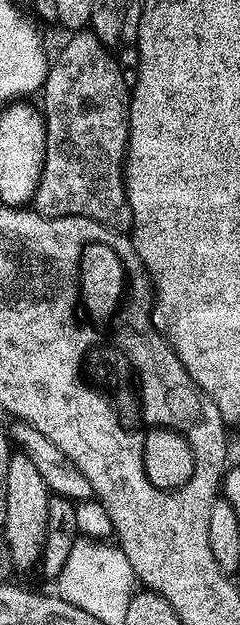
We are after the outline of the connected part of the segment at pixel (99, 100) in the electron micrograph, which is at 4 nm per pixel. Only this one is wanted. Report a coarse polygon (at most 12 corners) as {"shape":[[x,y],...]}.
{"shape":[[93,32],[49,63],[45,218],[134,225],[130,95]]}

